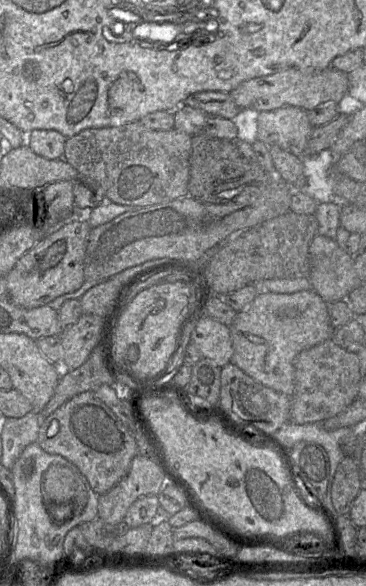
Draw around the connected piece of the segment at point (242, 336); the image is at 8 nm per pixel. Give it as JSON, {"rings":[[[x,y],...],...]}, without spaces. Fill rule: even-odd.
{"rings":[[[313,289],[291,294],[258,293],[247,307],[236,313],[229,328],[234,349],[230,362],[261,384],[290,397],[294,391],[295,357],[305,349],[332,339],[334,332],[330,323],[328,303]]]}

